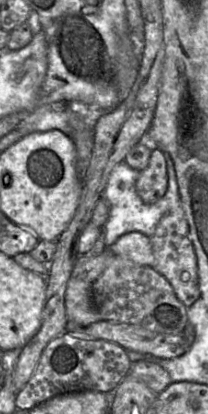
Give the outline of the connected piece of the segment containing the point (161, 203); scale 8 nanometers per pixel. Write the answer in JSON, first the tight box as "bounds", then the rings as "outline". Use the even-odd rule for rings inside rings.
{"bounds":[104,153,180,247],"outline":[[[165,153],[168,186],[165,195],[157,202],[147,204],[142,201],[136,192],[136,181],[140,172],[129,167],[124,161],[118,163],[111,171],[104,188],[104,197],[110,204],[109,218],[104,225],[104,244],[110,247],[120,236],[129,232],[140,232],[151,237],[163,216],[180,202],[177,178],[171,156]]]}

